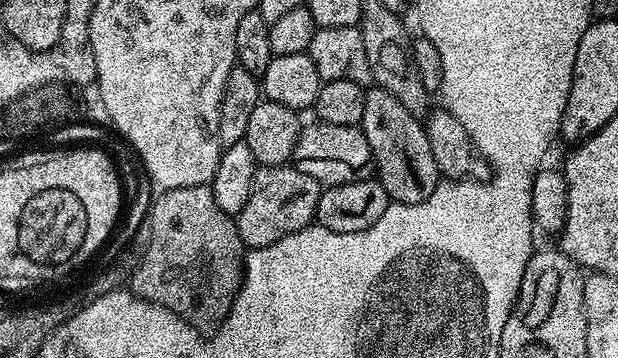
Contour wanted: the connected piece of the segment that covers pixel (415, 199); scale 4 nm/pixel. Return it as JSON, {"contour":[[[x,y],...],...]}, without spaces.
{"contour":[[[369,87],[364,97],[366,106],[362,109],[362,122],[358,127],[370,146],[375,175],[386,190],[389,201],[397,204],[426,202],[426,198],[434,194],[437,184],[442,180],[438,166],[434,162],[434,150],[430,150],[427,127],[414,114],[410,114],[410,110],[406,110],[406,106],[402,106],[402,102],[398,102],[398,98],[394,98],[394,94],[390,94],[385,88]]]}

